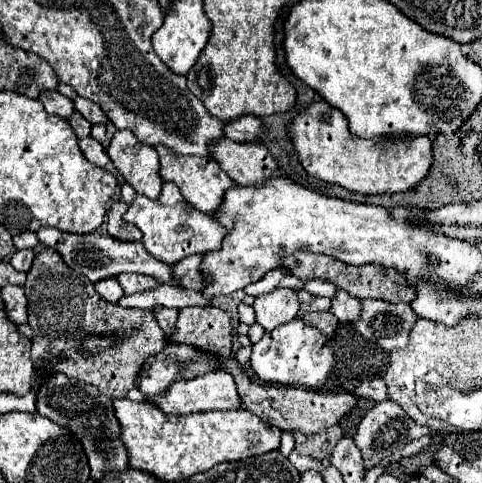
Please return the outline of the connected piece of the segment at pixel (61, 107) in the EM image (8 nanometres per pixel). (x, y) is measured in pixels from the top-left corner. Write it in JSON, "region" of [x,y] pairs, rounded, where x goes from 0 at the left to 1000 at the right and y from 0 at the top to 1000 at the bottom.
{"region":[[[118,188],[85,193],[85,197],[81,197],[81,209],[89,213],[93,230],[106,234],[106,238],[118,238],[118,242],[143,246],[147,234],[151,234],[151,209],[139,205],[139,201],[131,201],[131,197],[118,193]]]}

